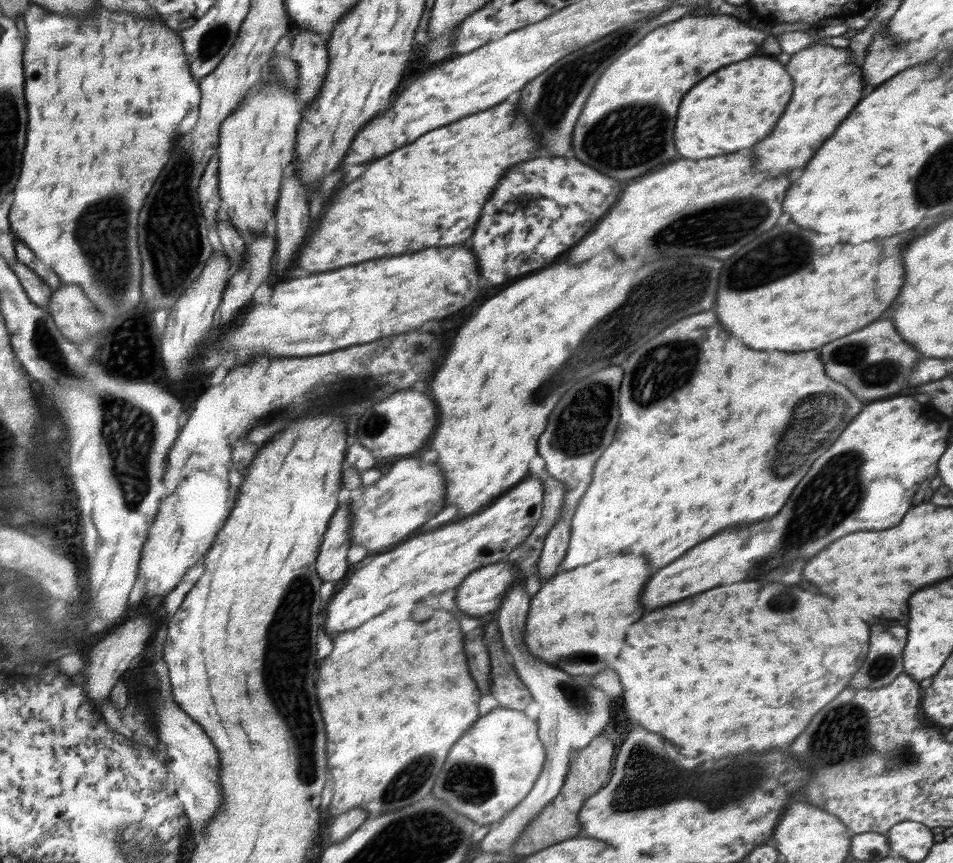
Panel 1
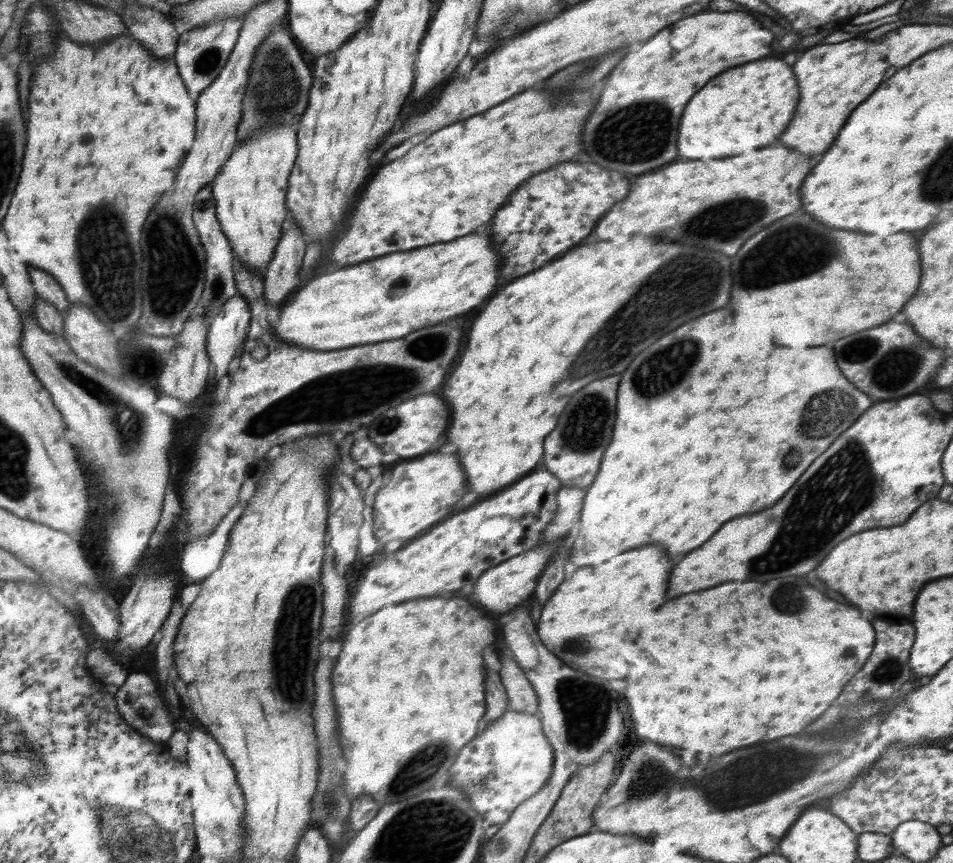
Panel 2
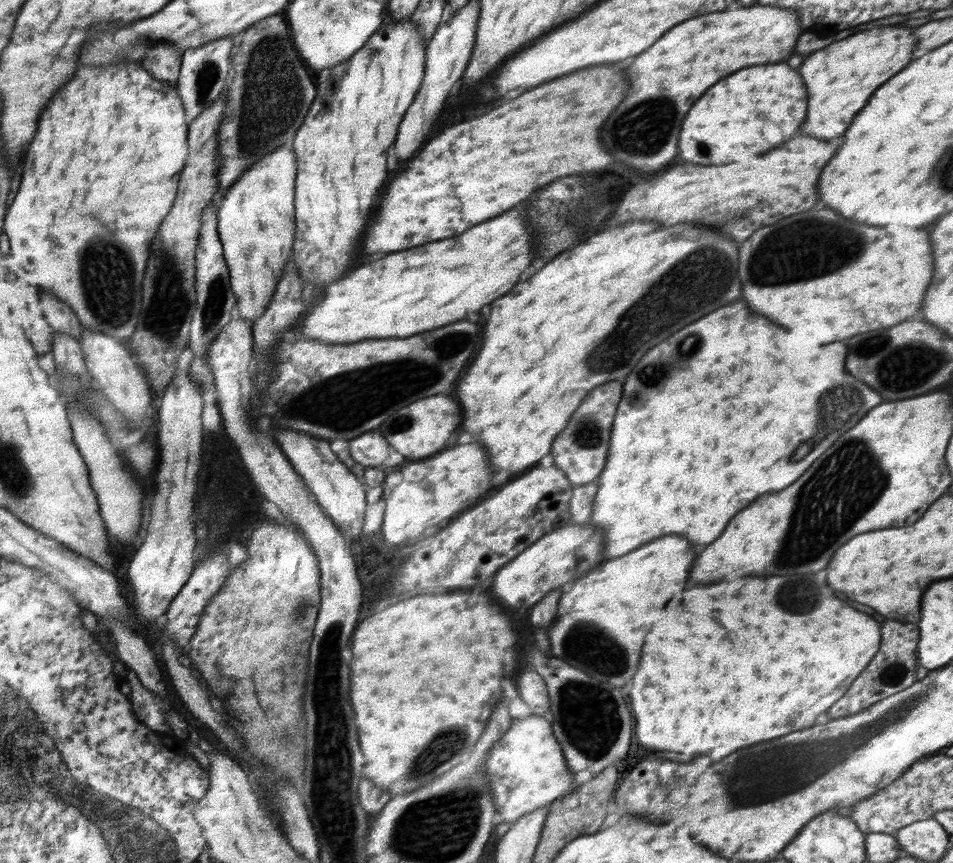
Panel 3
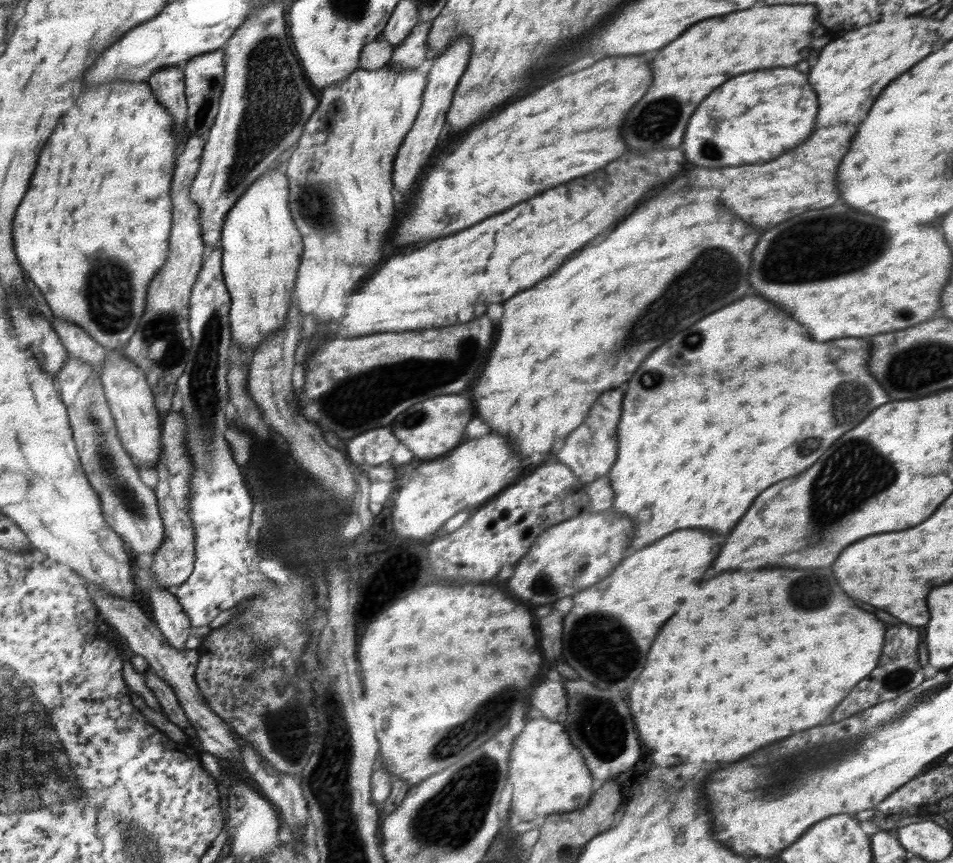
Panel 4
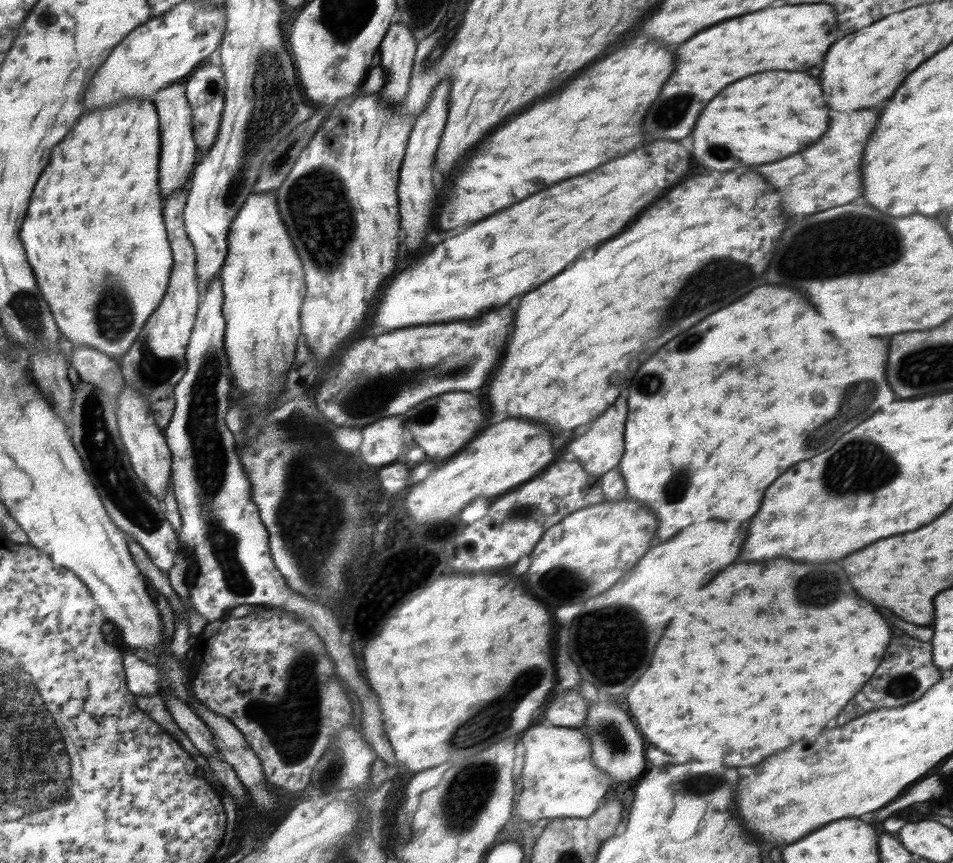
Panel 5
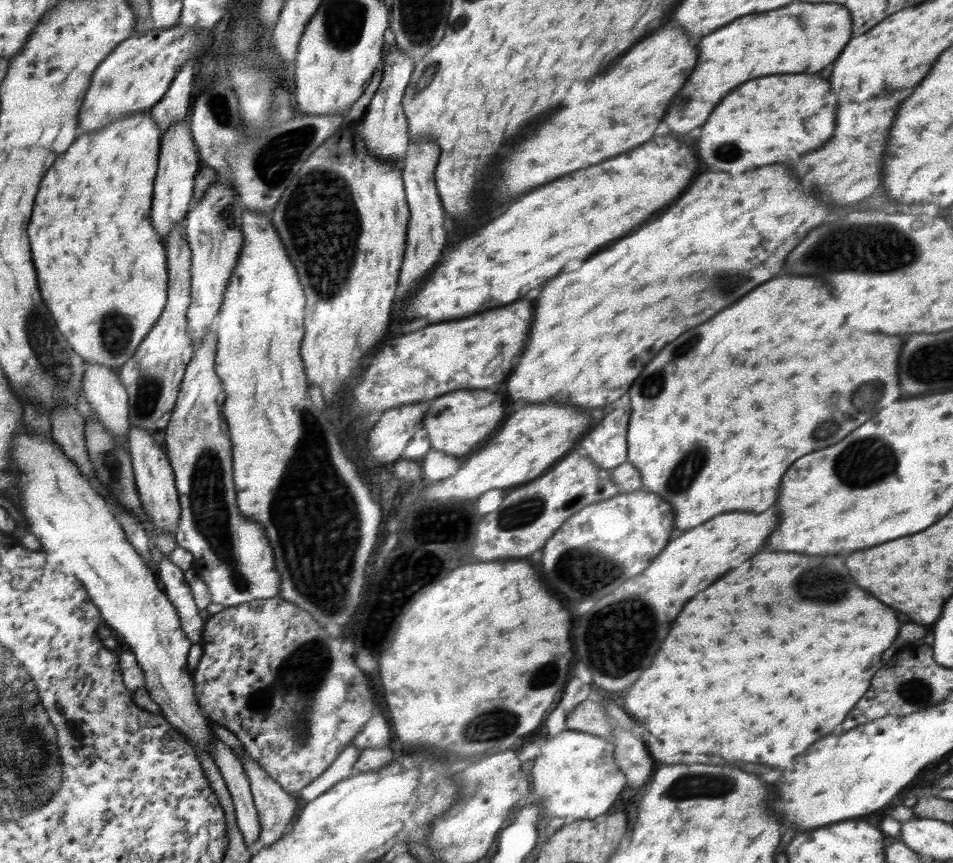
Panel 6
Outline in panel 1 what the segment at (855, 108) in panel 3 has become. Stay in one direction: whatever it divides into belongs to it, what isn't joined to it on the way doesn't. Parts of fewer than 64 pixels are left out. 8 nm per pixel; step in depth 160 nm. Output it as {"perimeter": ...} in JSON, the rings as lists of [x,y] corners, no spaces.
{"perimeter":[[[812,46],[800,50],[786,64],[792,80],[800,82],[800,92],[794,92],[788,108],[784,110],[776,130],[754,146],[754,158],[770,174],[790,172],[808,164],[816,150],[832,136],[838,124],[858,104],[864,82],[860,66],[850,62],[850,52],[832,46]]]}

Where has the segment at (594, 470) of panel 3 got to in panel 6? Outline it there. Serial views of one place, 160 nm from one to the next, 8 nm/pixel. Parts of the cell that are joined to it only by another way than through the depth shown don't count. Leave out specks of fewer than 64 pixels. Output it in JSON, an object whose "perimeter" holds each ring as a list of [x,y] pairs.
{"perimeter":[[[631,407],[614,408],[612,412],[608,412],[602,417],[602,421],[592,426],[590,432],[583,437],[579,447],[581,453],[586,454],[600,469],[611,470],[620,466],[627,460],[627,432],[629,427],[629,420],[631,418]]]}

